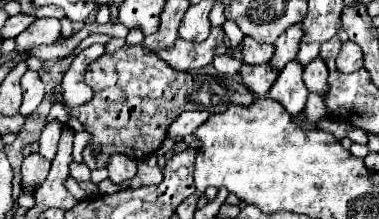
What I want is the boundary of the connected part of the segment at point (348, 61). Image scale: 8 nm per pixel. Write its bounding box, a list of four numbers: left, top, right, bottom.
[337,40,363,72]

